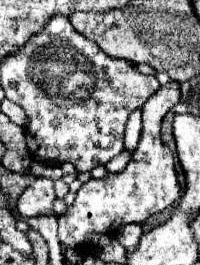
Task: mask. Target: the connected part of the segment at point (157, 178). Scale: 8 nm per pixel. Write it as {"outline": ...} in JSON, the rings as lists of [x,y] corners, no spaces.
{"outline":[[[176,81],[170,87],[162,87],[142,107],[142,133],[134,157],[128,161],[122,173],[110,173],[102,179],[90,179],[76,193],[74,205],[66,215],[58,217],[60,243],[66,249],[88,249],[92,235],[114,235],[122,225],[142,225],[150,215],[174,205],[180,199],[178,175],[174,169],[174,157],[160,139],[160,123],[164,115],[180,101],[180,85]]]}

